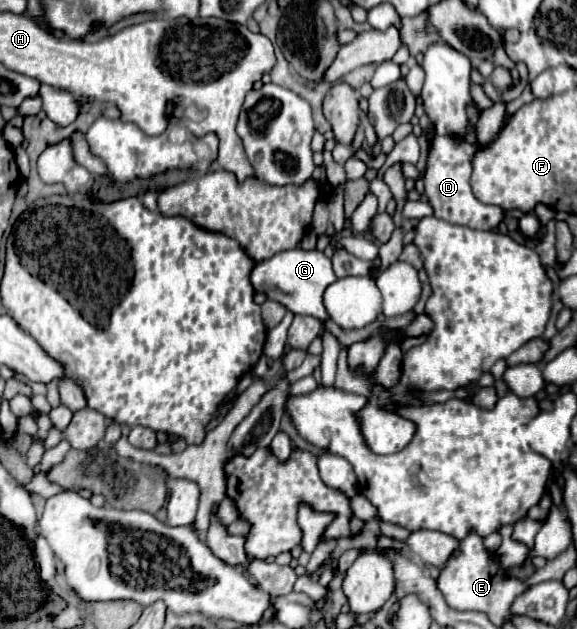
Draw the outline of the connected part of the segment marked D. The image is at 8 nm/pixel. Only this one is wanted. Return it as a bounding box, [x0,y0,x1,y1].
[423,42,505,230]

